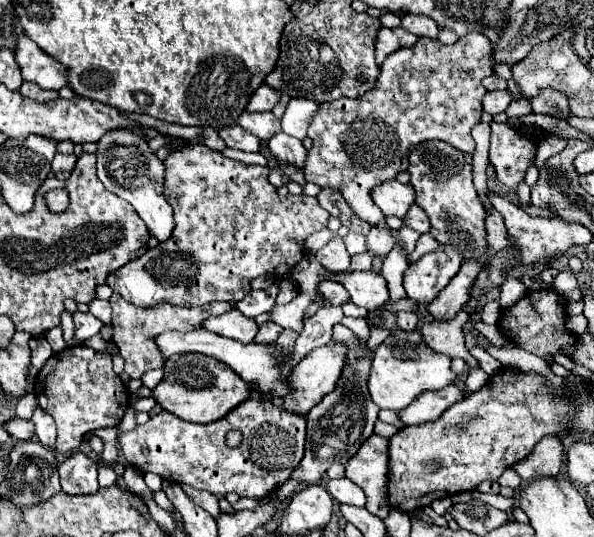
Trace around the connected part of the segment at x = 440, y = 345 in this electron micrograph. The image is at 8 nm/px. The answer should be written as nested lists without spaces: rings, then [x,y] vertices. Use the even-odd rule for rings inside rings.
[[[459,311],[449,321],[431,319],[421,325],[421,335],[427,347],[431,347],[433,351],[445,353],[449,357],[461,357],[471,369],[479,369],[479,361],[465,347],[463,327],[467,321],[469,321],[469,315],[465,311]]]

